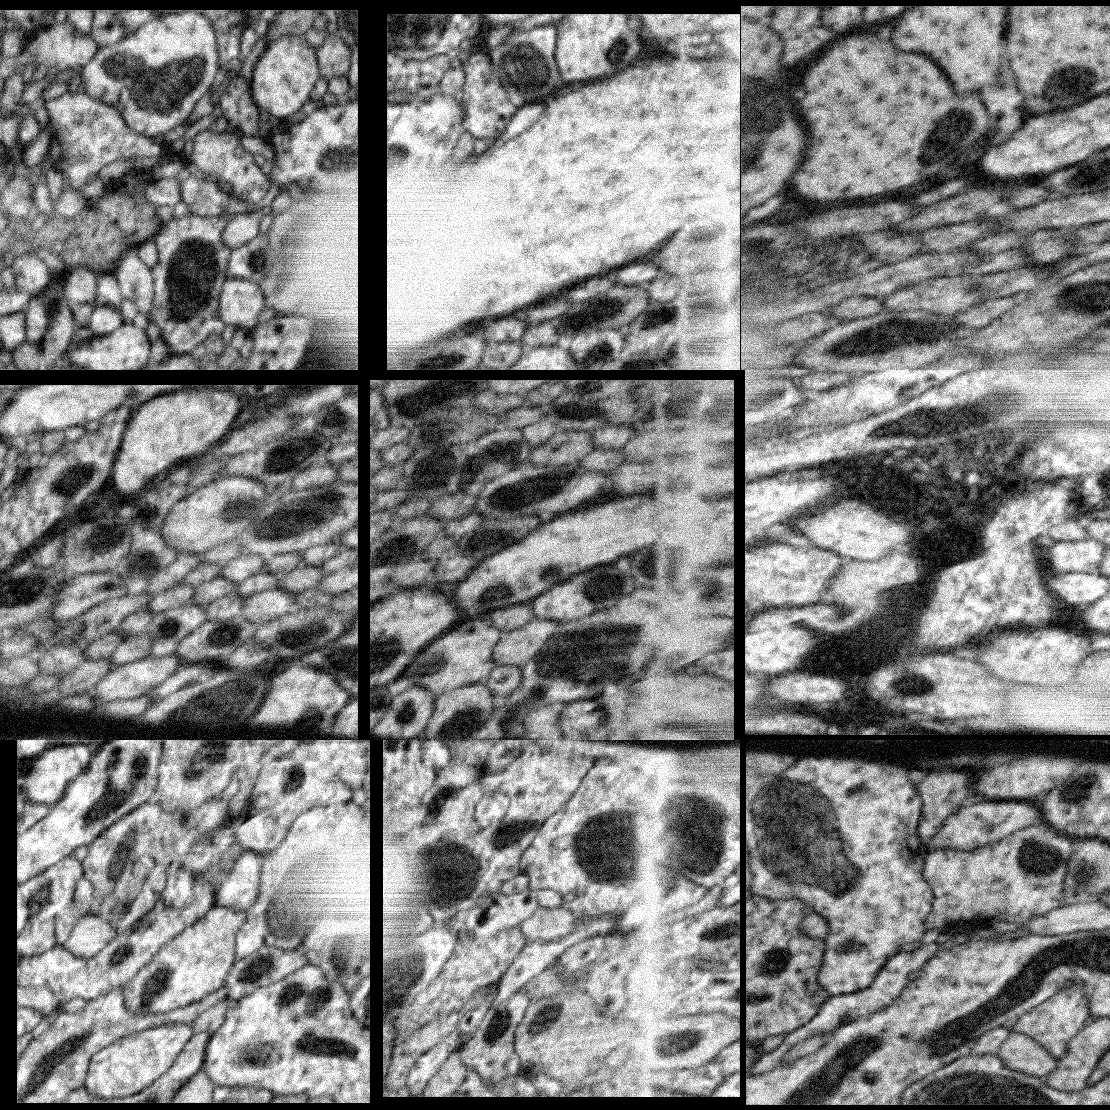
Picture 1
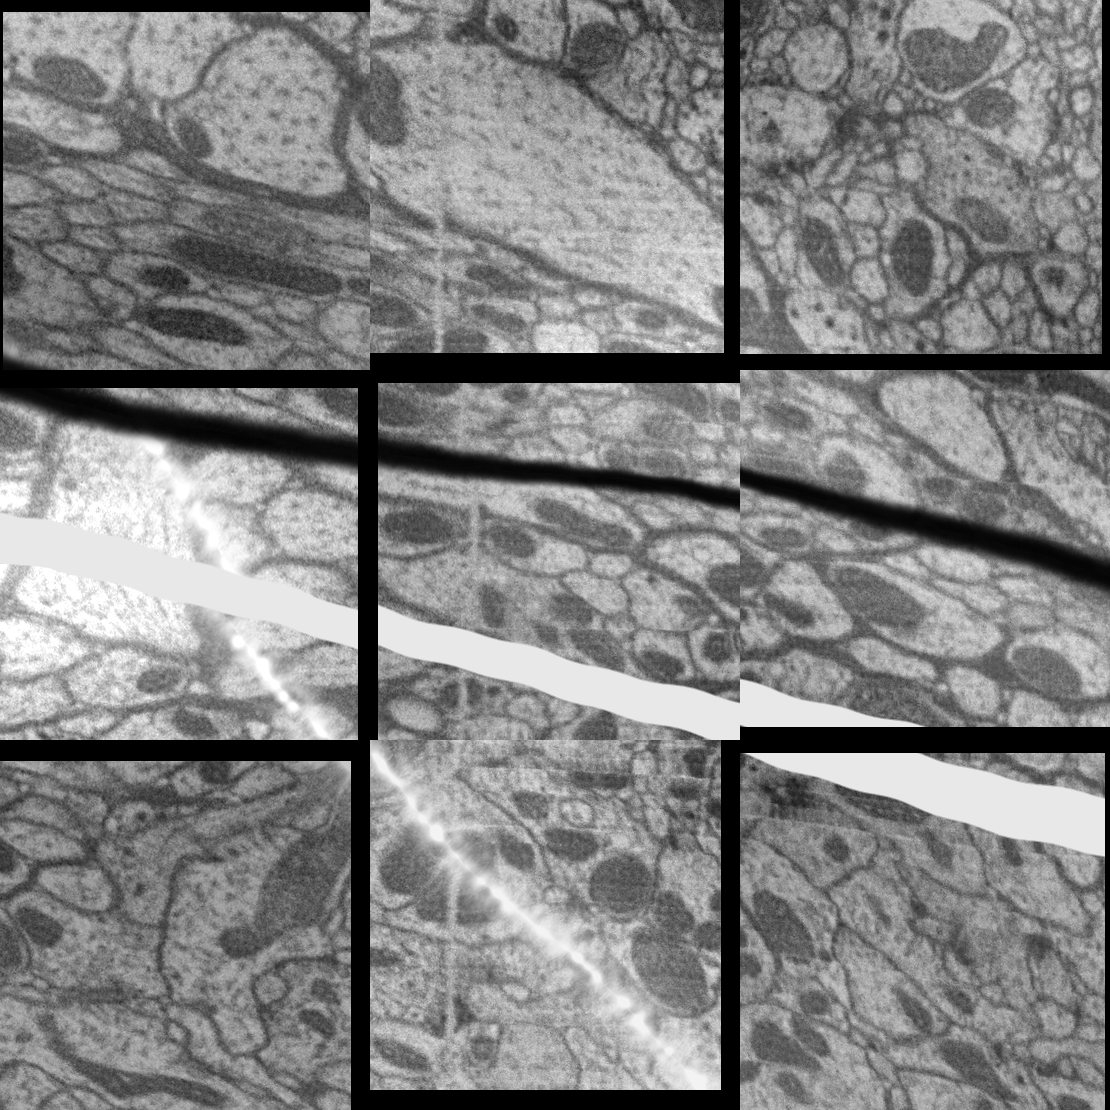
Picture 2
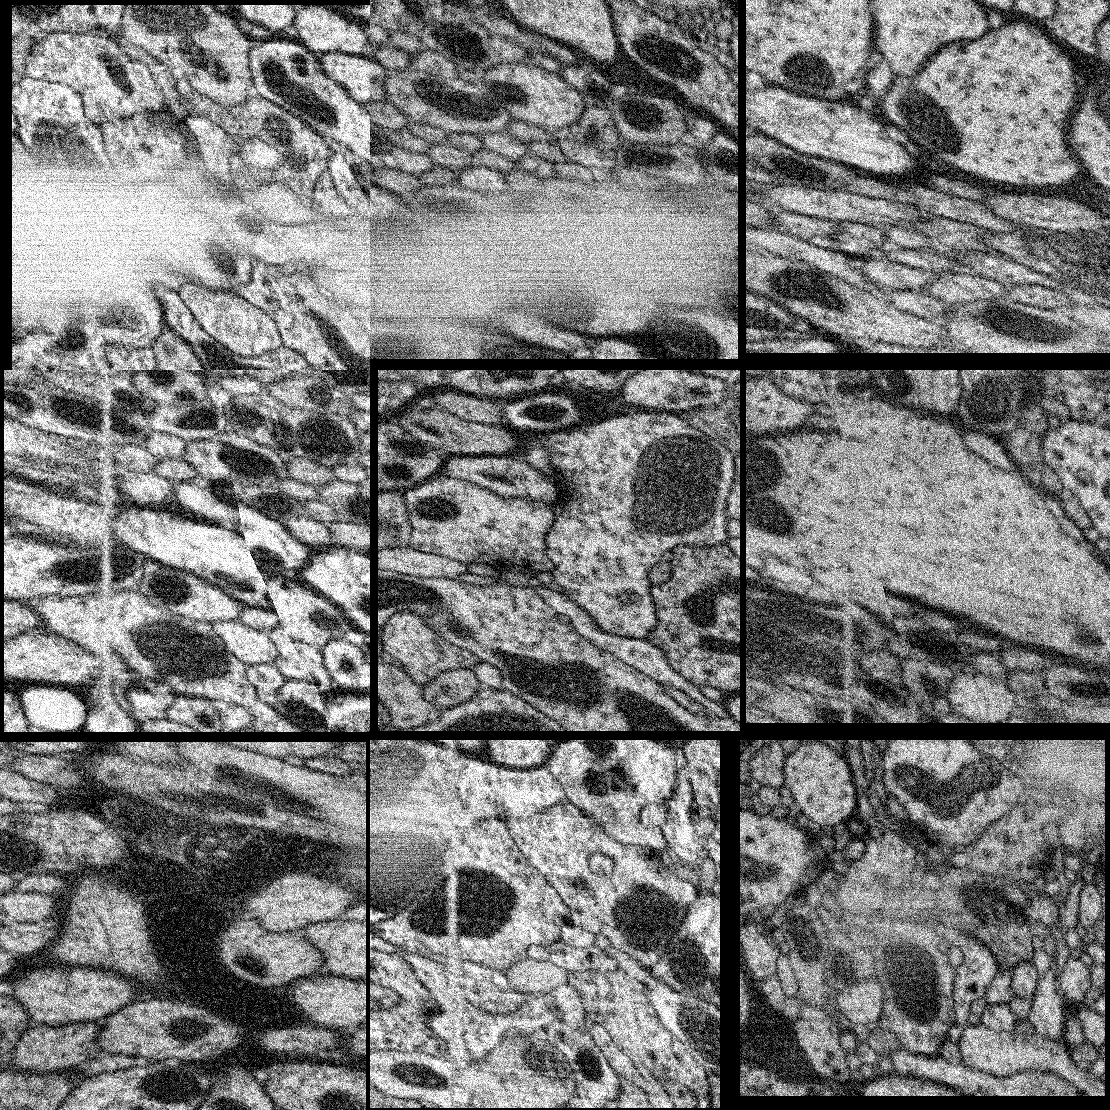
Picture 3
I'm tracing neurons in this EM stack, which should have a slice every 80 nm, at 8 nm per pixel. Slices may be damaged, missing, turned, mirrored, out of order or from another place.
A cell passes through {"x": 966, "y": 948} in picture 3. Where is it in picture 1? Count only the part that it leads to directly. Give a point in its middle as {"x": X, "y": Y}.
{"x": 134, "y": 281}

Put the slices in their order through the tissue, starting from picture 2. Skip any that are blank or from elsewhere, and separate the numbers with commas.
2, 1, 3

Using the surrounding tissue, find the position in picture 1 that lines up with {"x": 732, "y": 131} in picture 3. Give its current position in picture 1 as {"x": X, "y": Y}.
{"x": 4, "y": 559}

